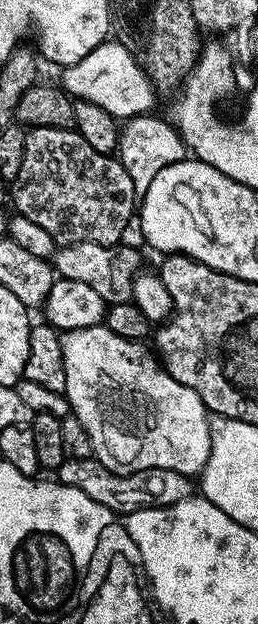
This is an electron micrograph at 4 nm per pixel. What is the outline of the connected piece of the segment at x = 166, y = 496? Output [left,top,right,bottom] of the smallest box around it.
[55,457,195,513]

